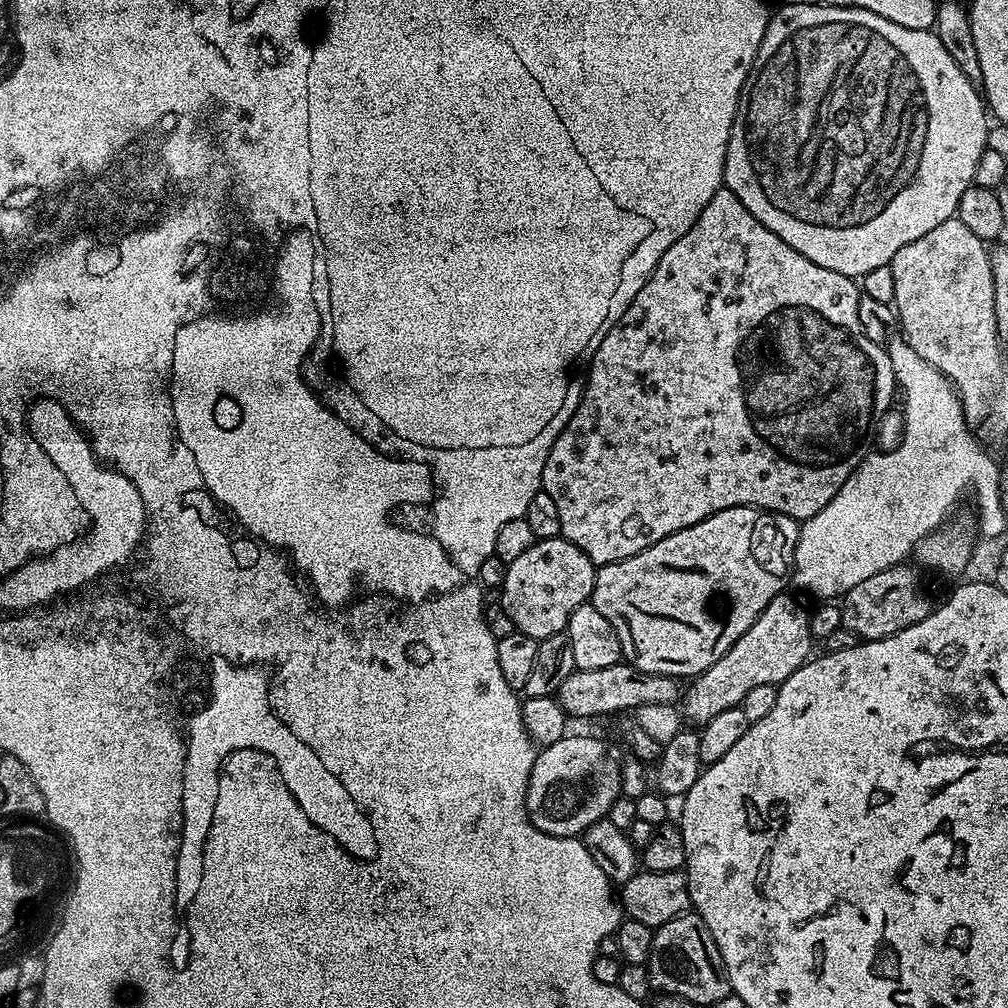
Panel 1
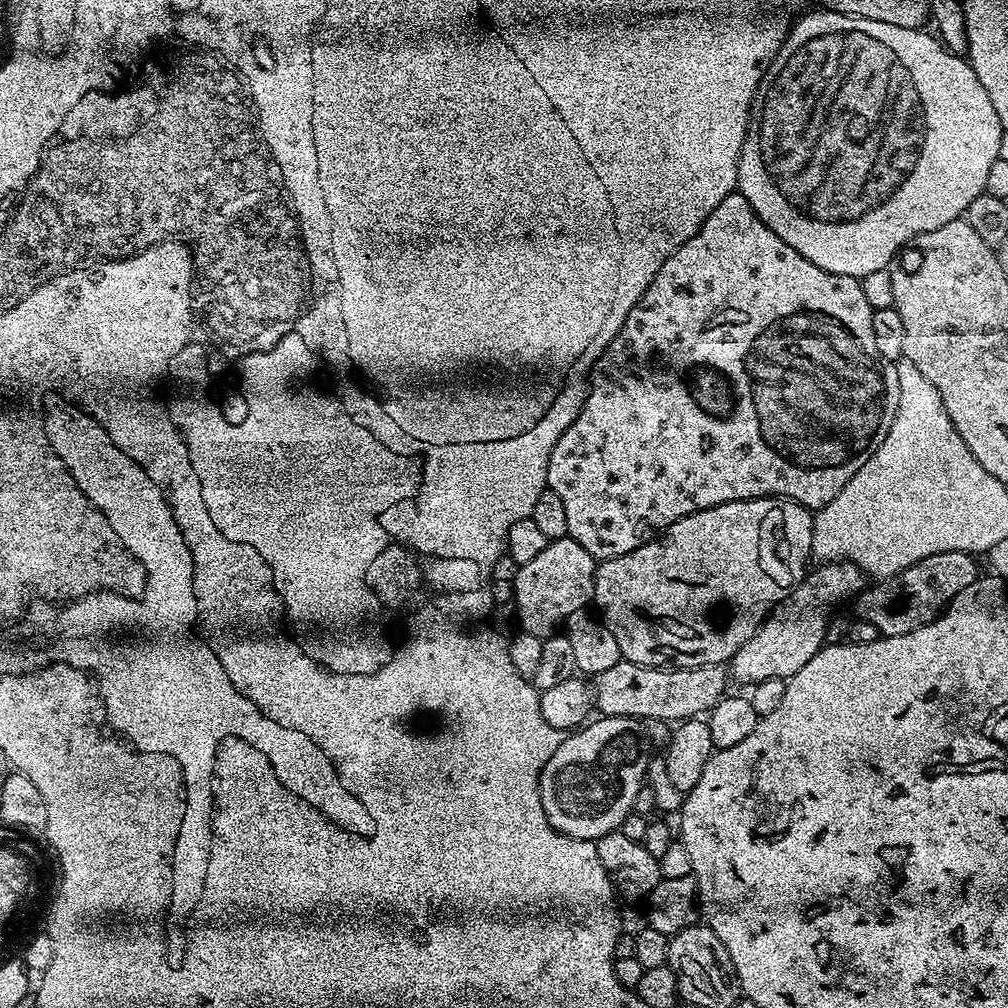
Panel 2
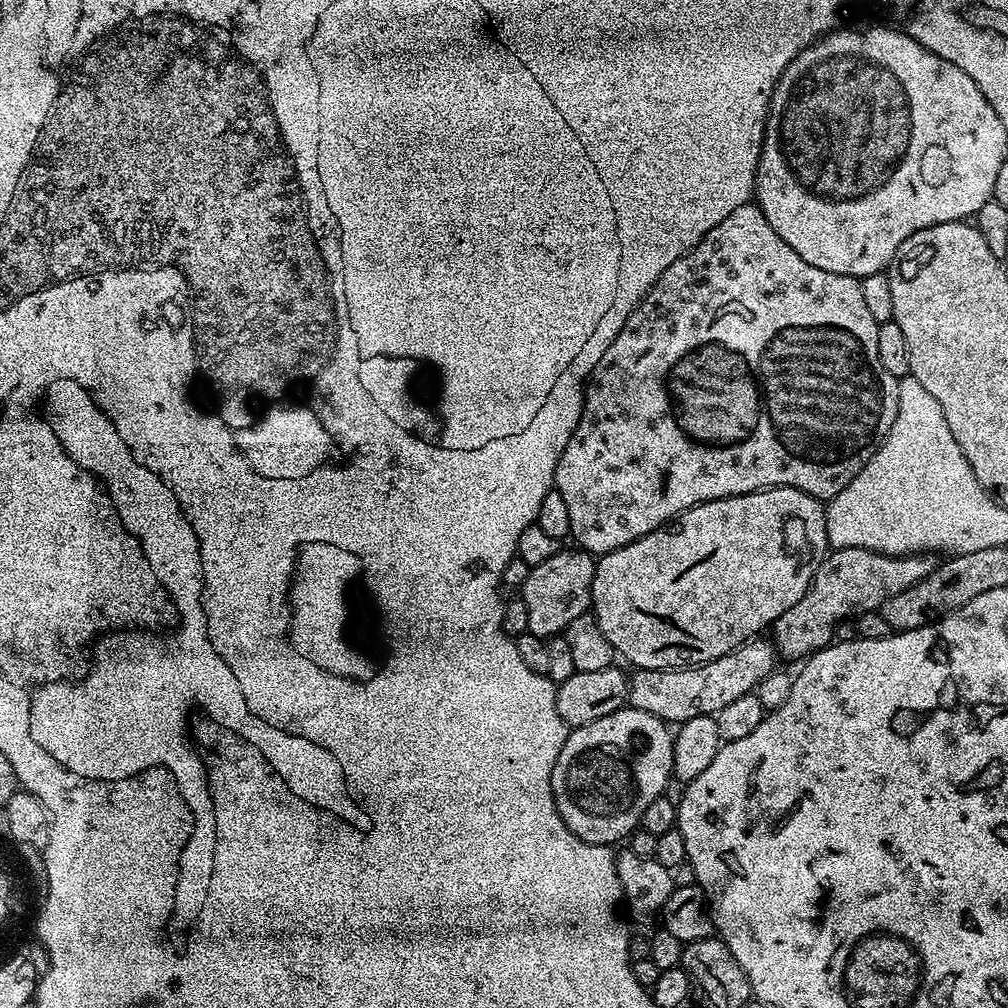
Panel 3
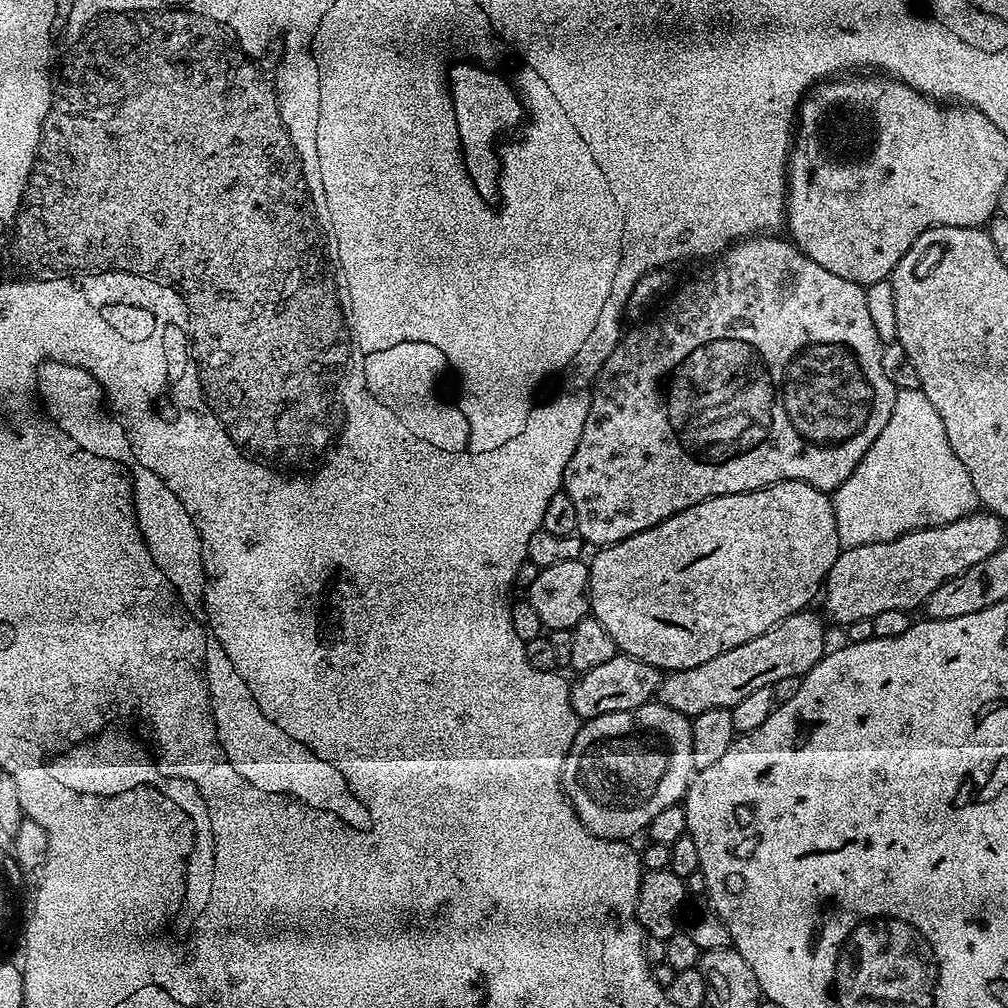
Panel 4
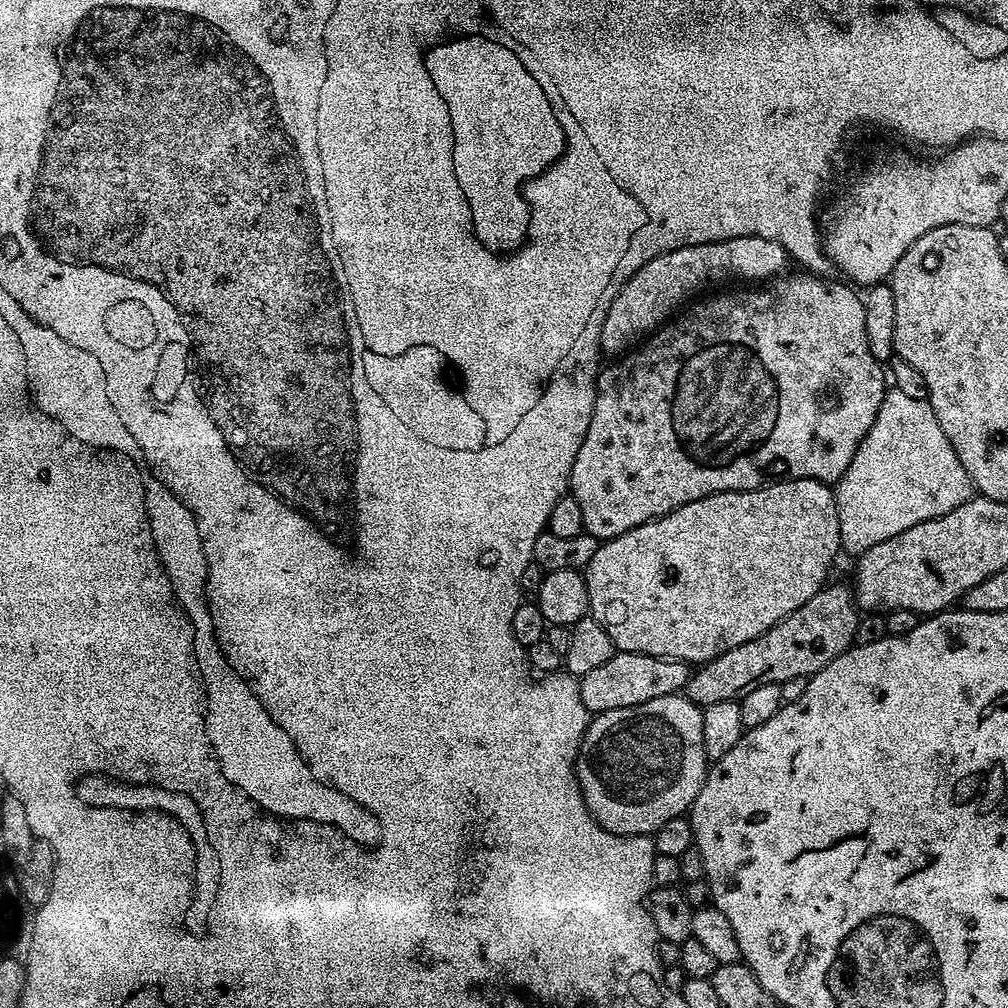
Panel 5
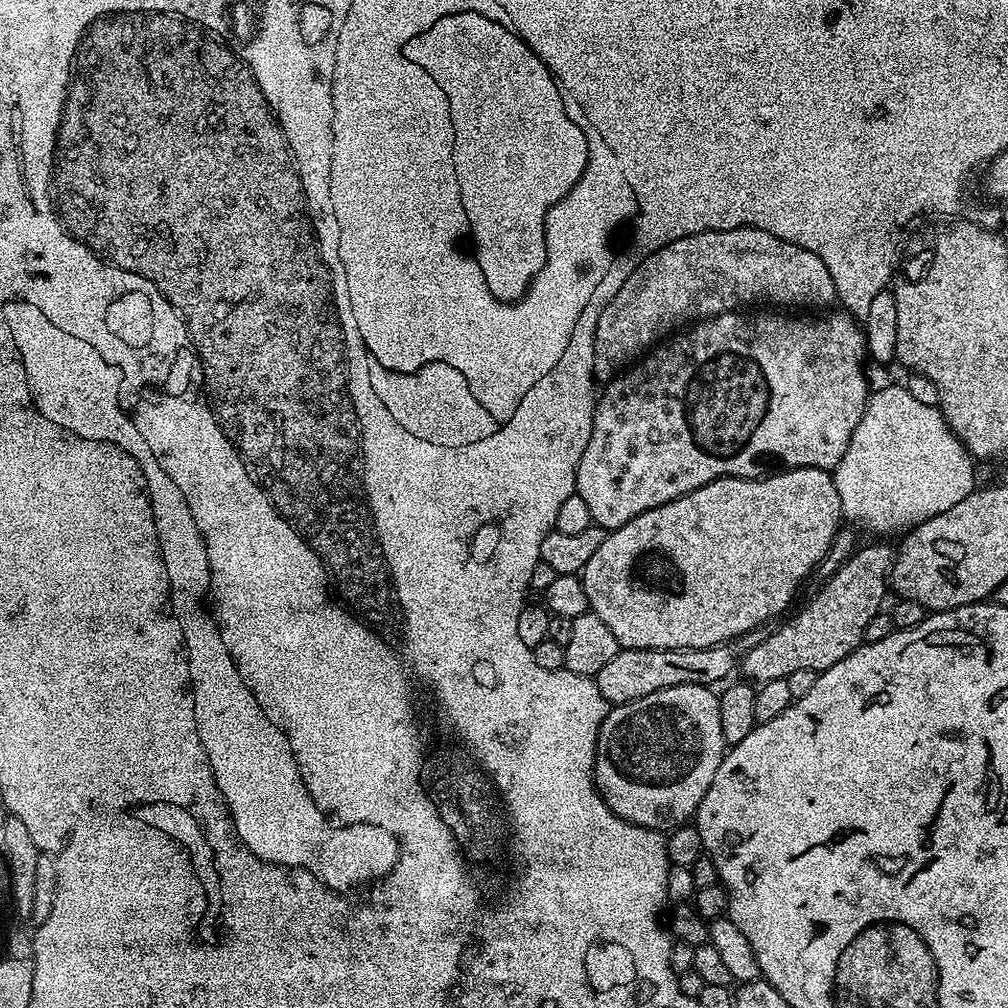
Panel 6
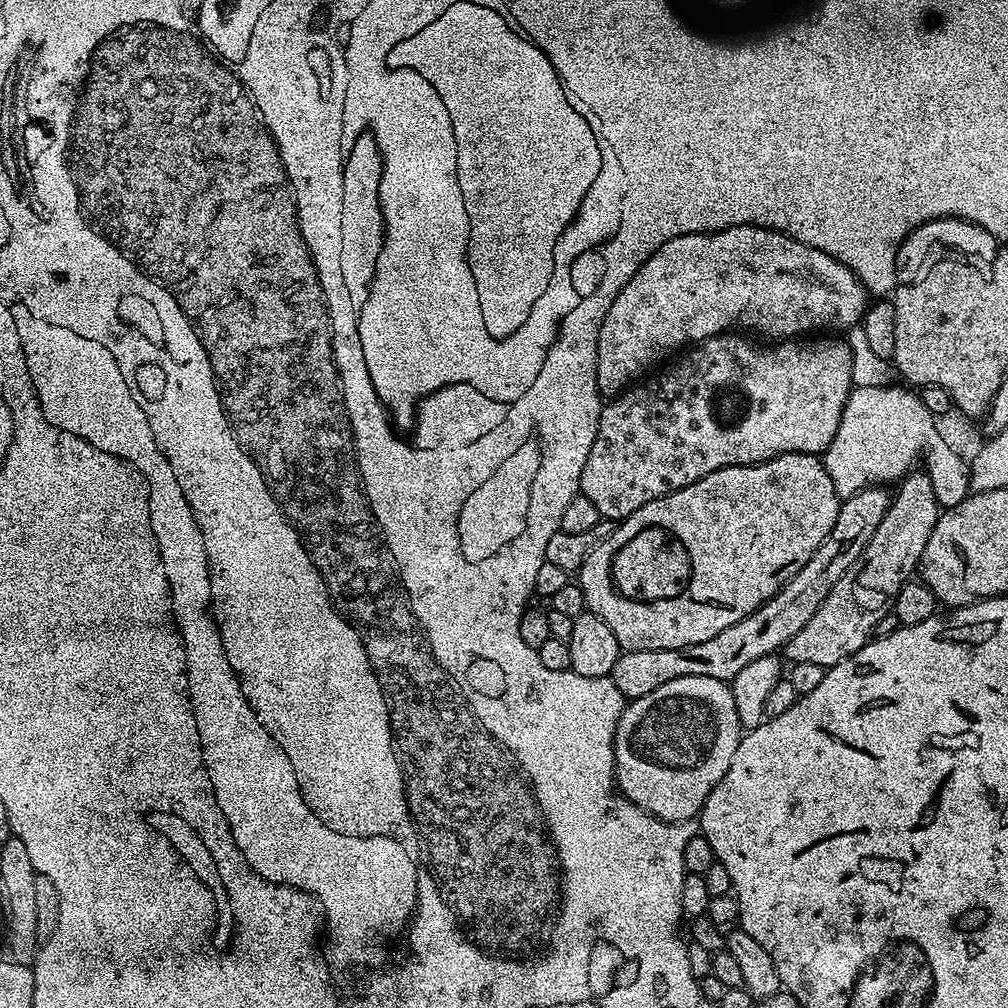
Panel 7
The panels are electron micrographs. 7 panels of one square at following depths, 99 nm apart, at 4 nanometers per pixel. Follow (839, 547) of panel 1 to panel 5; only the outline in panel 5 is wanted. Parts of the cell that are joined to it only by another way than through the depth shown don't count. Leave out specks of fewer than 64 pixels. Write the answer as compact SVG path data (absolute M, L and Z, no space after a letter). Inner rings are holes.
M893 387L885 391L874 424L862 438L850 466L846 466L846 474L836 481L834 495L841 549L859 554L870 550L870 546L878 546L878 542L886 542L886 538L894 538L894 534L902 534L902 530L910 530L910 526L918 526L918 522L933 520L962 506L962 502L972 499L974 489L928 401L910 398Z

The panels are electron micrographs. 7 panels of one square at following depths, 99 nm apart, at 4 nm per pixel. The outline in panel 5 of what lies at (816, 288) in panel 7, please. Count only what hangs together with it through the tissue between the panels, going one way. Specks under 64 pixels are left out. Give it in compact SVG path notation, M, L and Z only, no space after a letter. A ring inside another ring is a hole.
M761 236L691 244L675 248L666 254L658 254L643 264L619 288L614 302L610 302L610 310L606 310L605 321L602 322L600 347L607 355L609 352L609 357L619 357L661 327L677 311L675 308L683 300L693 299L691 296L699 288L704 288L715 280L764 282L781 275L787 269L784 268L787 264L790 264L790 257L786 249L778 246L778 242L770 242L770 238Z

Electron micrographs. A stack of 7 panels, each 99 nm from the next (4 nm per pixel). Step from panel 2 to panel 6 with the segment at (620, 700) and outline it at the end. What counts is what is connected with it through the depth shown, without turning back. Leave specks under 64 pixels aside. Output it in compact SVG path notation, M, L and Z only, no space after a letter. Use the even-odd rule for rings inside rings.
M888 542L876 543L880 544L857 547L856 553L823 581L820 593L801 612L793 611L781 628L765 635L744 653L738 668L749 676L745 676L749 681L761 685L771 680L787 680L794 670L814 670L819 674L865 643L868 627L879 614L884 595L889 595L894 559L893 545L891 548L884 544Z

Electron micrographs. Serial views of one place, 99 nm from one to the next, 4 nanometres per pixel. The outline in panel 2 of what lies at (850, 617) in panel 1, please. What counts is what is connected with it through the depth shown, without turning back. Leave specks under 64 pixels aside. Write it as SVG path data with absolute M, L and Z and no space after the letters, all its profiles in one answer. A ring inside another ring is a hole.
M943 552L930 554L930 558L922 558L922 562L914 562L899 576L880 578L873 586L865 587L859 596L855 597L855 615L861 620L878 626L881 636L897 636L910 634L910 630L918 630L932 620L937 620L940 613L948 607L948 603L970 582L978 578L976 564L967 552Z

